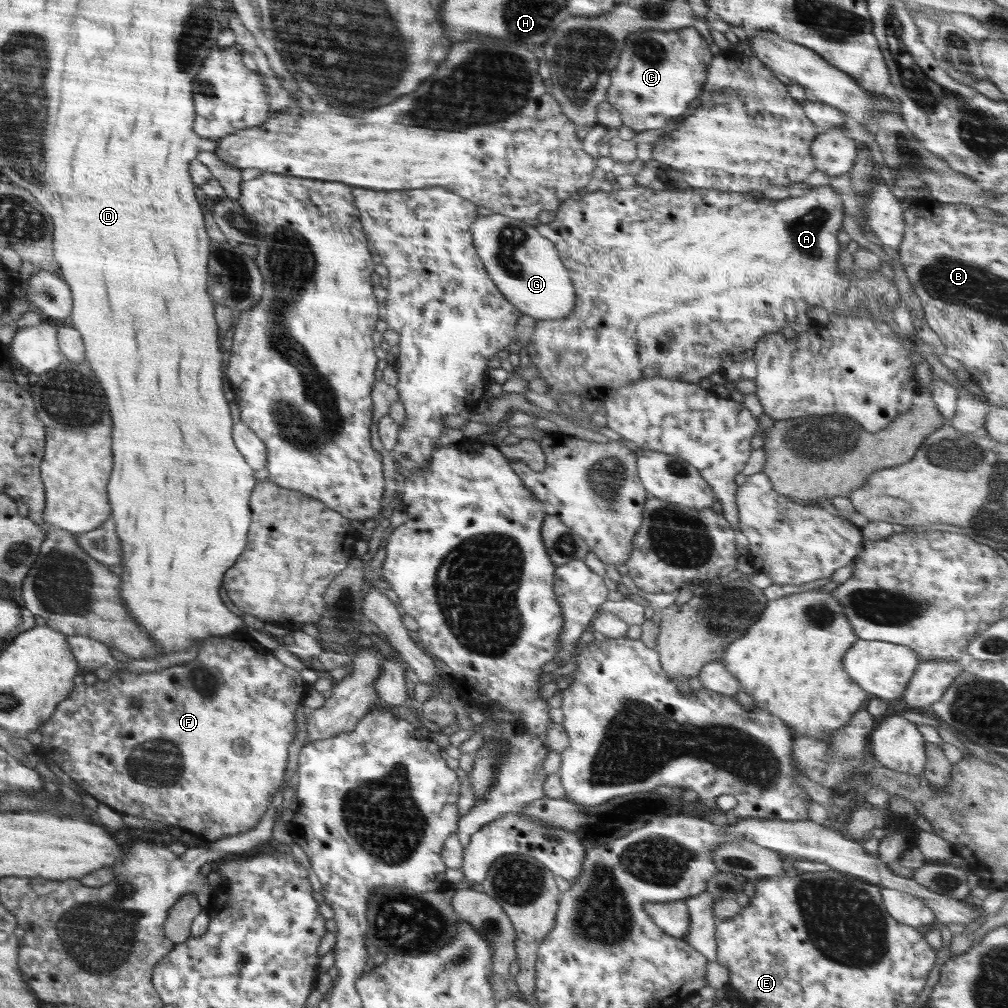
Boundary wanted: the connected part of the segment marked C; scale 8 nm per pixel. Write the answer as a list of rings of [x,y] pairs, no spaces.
[[[684,27],[668,32],[644,29],[632,32],[624,40],[618,65],[611,72],[611,84],[605,100],[620,113],[624,126],[632,128],[635,134],[644,130],[662,128],[670,118],[684,114],[690,102],[699,96],[707,79],[707,70],[712,56],[714,54],[706,40],[694,27]]]

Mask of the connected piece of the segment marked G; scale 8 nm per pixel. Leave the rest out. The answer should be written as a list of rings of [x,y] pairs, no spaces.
[[[502,214],[478,216],[470,226],[472,243],[482,259],[488,275],[523,314],[537,320],[564,320],[574,310],[576,289],[570,280],[570,271],[564,267],[554,243],[540,235],[536,227]]]

